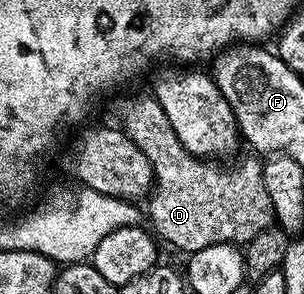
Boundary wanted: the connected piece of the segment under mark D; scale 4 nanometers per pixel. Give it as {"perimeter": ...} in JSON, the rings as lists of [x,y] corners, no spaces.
{"perimeter":[[[152,93],[130,96],[120,107],[120,119],[124,134],[132,138],[138,149],[142,149],[152,166],[154,182],[146,204],[148,203],[148,215],[152,218],[151,230],[161,240],[164,238],[170,246],[177,247],[183,253],[191,253],[215,243],[247,245],[251,239],[258,237],[258,233],[273,226],[276,214],[270,203],[270,193],[266,193],[266,181],[259,158],[244,159],[237,167],[227,171],[224,167],[215,167],[212,164],[215,162],[207,158],[191,155],[178,141],[170,125],[170,117],[166,117],[162,105]]]}

